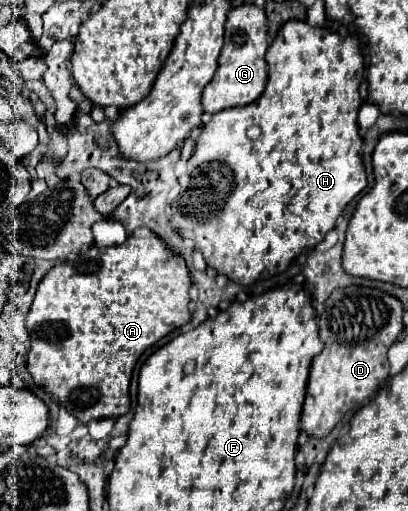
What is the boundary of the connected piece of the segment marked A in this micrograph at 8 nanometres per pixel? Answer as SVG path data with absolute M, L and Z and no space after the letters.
M139 227L139 231L133 231L123 245L115 245L115 247L107 247L107 249L91 247L75 263L65 263L63 261L63 263L53 265L45 273L45 277L39 281L33 305L31 305L31 309L25 317L25 327L27 327L29 337L31 337L31 349L29 349L29 355L27 355L27 371L33 375L33 381L43 391L51 393L83 425L87 425L93 419L105 419L105 417L117 419L117 417L125 415L129 411L129 381L131 381L131 373L133 373L133 367L135 367L137 359L153 343L157 343L167 333L171 333L173 329L185 325L191 319L191 313L189 313L189 287L191 287L191 275L189 275L189 269L187 269L185 261L177 253L167 249L167 245L161 243L161 239L155 237L155 233L149 231L147 227Z

